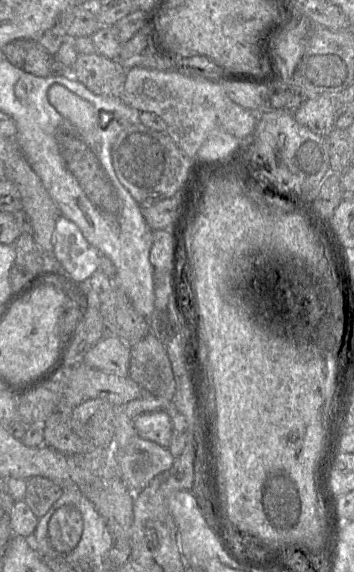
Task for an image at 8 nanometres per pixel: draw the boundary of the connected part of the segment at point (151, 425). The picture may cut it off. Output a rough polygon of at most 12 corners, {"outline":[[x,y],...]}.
{"outline":[[166,411],[140,414],[137,434],[168,448],[172,421]]}

